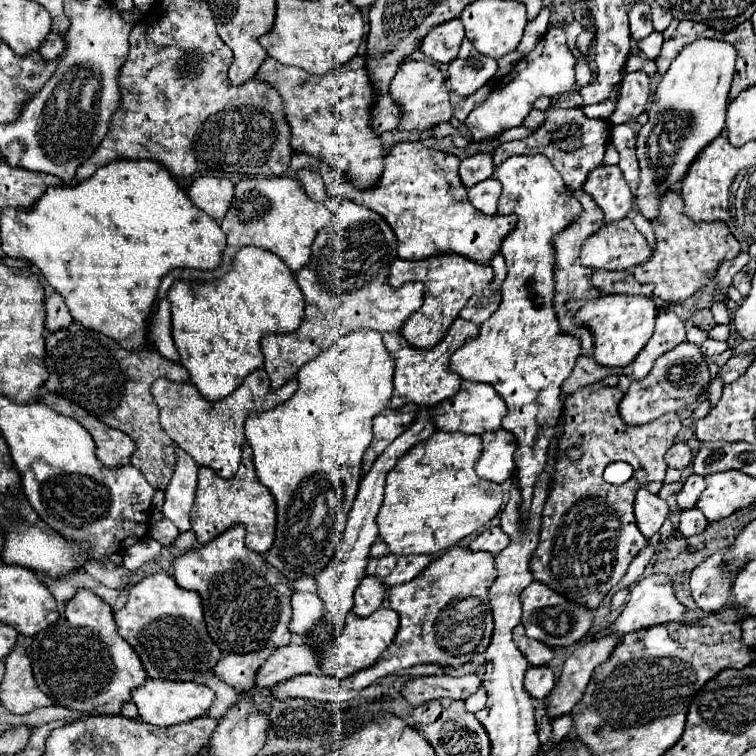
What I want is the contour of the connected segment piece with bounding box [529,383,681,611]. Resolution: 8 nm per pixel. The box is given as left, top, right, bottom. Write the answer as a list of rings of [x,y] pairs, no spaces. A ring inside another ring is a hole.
[[[595,383],[593,387],[581,387],[565,399],[581,403],[569,403],[563,413],[563,449],[559,449],[553,485],[543,509],[541,539],[529,563],[537,581],[565,595],[565,599],[585,605],[589,611],[599,607],[607,591],[625,577],[633,557],[647,547],[647,539],[635,525],[633,499],[641,483],[663,483],[667,469],[663,455],[675,443],[681,429],[677,413],[665,413],[637,427],[625,425],[617,413],[621,397],[619,387]],[[569,449],[579,449],[581,459],[571,461],[567,457]],[[613,461],[629,463],[635,469],[635,477],[625,485],[605,483],[603,471]]]

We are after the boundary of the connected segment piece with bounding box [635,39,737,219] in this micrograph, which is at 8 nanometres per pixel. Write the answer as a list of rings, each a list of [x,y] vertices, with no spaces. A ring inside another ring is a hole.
[[[697,39],[681,49],[667,73],[661,77],[655,99],[651,95],[649,121],[637,135],[637,159],[641,181],[637,185],[639,211],[653,219],[661,195],[687,173],[691,161],[725,127],[725,109],[735,71],[735,47],[719,39]]]

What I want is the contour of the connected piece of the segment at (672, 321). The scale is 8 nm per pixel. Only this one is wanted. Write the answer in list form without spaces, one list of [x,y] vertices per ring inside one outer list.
[[[661,309],[657,313],[655,331],[653,331],[649,343],[639,351],[637,359],[631,363],[631,377],[635,381],[647,377],[655,359],[661,357],[663,353],[671,351],[673,347],[677,347],[683,341],[685,341],[685,323],[671,309]]]

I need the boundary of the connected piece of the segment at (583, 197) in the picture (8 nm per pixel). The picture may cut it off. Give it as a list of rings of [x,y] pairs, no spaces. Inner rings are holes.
[[[581,189],[575,191],[575,197],[585,207],[583,215],[573,225],[569,225],[565,231],[557,233],[555,239],[553,239],[553,245],[555,245],[555,251],[557,251],[557,261],[555,261],[555,289],[557,289],[557,295],[555,295],[555,303],[553,305],[555,305],[557,317],[559,317],[561,331],[577,335],[581,339],[581,353],[583,355],[591,355],[593,353],[593,335],[591,335],[591,331],[585,325],[577,325],[575,323],[575,313],[579,311],[579,307],[585,301],[599,297],[601,289],[593,287],[591,281],[589,281],[593,269],[579,265],[579,251],[581,251],[581,245],[585,243],[585,239],[591,237],[603,225],[603,213],[601,213],[601,209],[595,205],[595,201],[585,191],[581,191]]]

